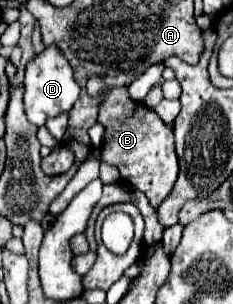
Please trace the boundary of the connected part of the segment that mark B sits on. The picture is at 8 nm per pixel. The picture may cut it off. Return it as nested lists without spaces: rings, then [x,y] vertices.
[[[114,88],[104,94],[98,122],[106,126],[102,142],[102,160],[118,168],[120,176],[146,194],[152,208],[158,208],[170,194],[178,176],[178,158],[174,150],[174,134],[158,114],[140,102],[128,98],[126,88]]]

